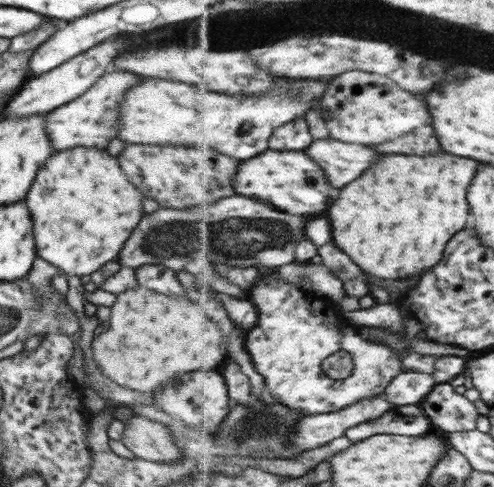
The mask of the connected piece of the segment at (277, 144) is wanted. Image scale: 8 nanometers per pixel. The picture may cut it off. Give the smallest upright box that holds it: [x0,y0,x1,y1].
[271,116,315,151]

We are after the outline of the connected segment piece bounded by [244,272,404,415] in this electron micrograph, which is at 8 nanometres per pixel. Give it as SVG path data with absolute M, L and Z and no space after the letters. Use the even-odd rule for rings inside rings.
M278 272L260 280L256 287L252 288L248 298L257 305L261 312L261 322L255 329L244 333L245 344L248 344L246 348L250 350L250 354L254 358L253 362L257 371L264 376L266 384L270 386L272 398L276 398L278 402L282 402L294 410L300 410L306 415L339 412L362 402L362 400L385 396L392 381L404 373L403 357L399 355L398 350L394 350L390 345L376 343L362 337L359 328L354 326L348 330L342 330L340 316L322 314L316 308L316 302L310 294L306 294L306 291L300 292L296 284L284 282ZM340 350L350 350L352 354L356 354L356 370L354 370L354 376L348 380L334 380L322 368L324 360Z

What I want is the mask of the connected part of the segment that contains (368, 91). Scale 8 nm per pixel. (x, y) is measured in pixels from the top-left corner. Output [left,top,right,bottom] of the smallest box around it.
[320,70,434,146]

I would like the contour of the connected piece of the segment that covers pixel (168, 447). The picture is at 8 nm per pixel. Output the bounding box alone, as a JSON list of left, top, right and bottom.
[120,414,183,464]

